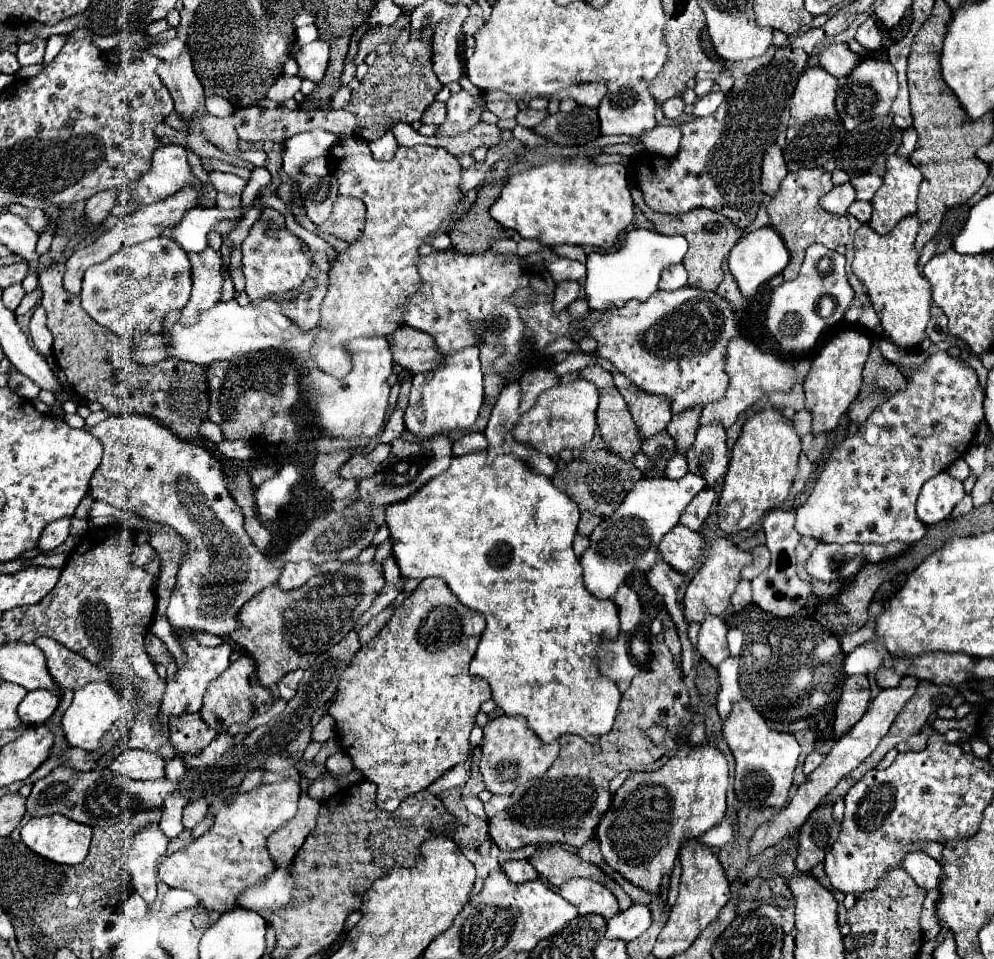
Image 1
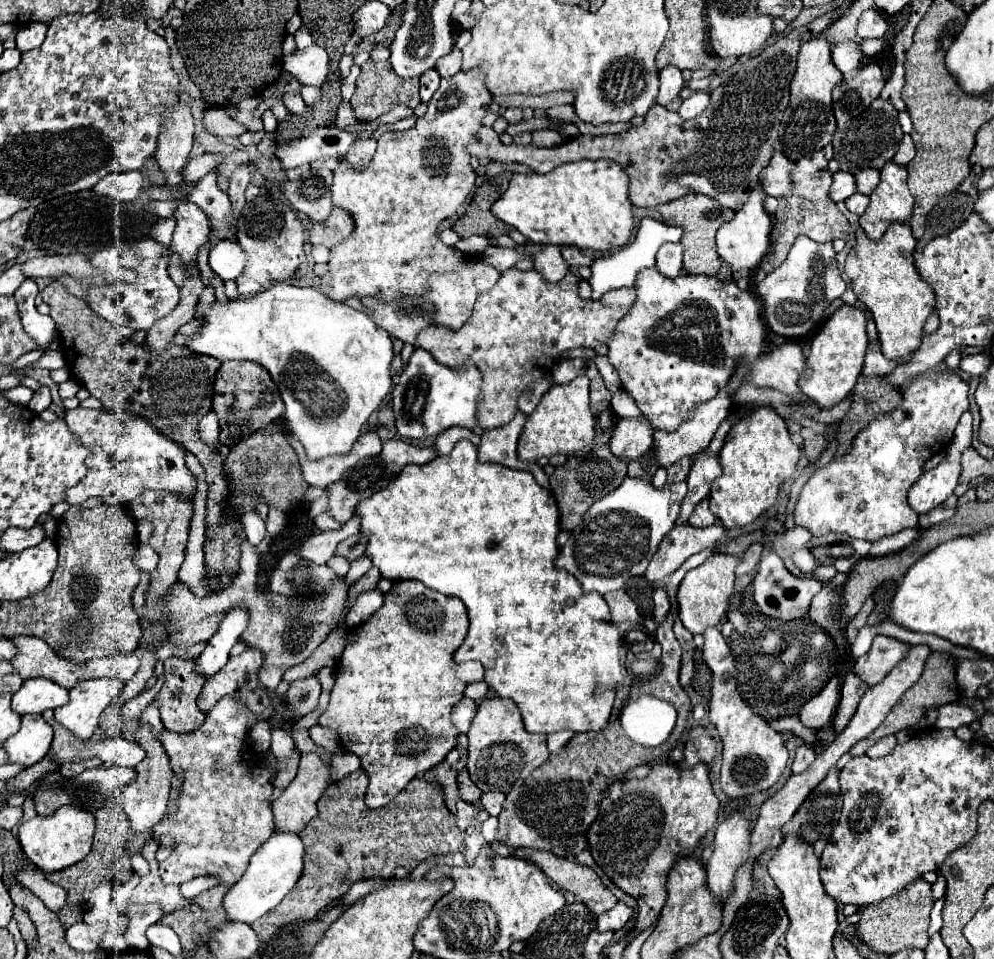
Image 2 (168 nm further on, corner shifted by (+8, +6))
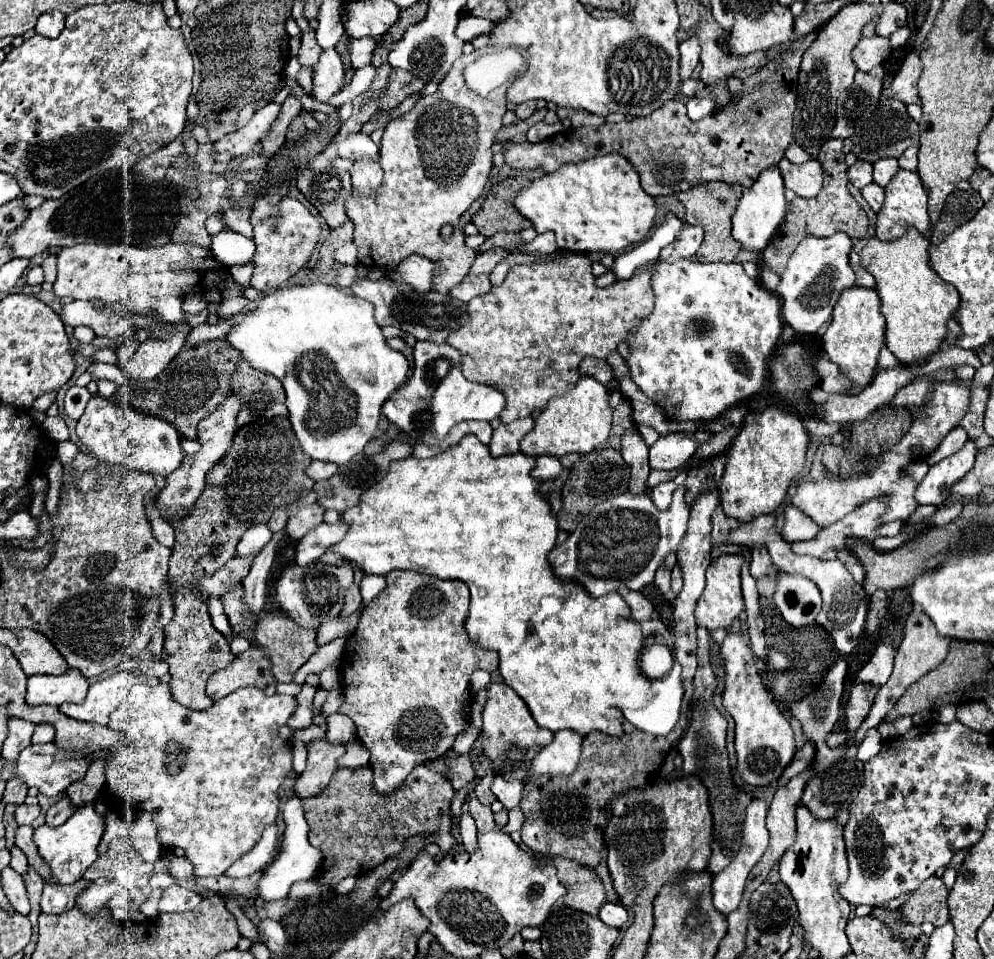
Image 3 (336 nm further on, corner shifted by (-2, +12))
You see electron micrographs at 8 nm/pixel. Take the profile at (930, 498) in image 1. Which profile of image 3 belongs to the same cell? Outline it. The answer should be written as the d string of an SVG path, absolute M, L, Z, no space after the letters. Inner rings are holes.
M967 439L967 443L957 453L929 467L929 473L917 485L915 501L919 505L941 505L947 499L947 491L951 489L951 485L973 467L975 455L977 455L975 441Z

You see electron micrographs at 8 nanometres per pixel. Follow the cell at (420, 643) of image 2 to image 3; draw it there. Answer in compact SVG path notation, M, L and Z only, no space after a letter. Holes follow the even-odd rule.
M391 571L385 579L385 589L363 609L359 625L349 637L341 665L345 703L339 709L357 725L357 735L371 753L369 765L375 773L375 789L383 795L393 793L413 767L433 761L453 747L457 733L469 723L471 673L477 669L491 673L499 665L499 655L471 643L465 631L469 589L463 581L443 581L415 571Z

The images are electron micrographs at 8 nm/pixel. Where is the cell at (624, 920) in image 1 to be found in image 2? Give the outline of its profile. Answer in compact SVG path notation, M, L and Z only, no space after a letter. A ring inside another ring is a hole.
M617 903L613 909L605 911L597 917L597 929L599 931L619 931L625 927L625 923L633 917L633 909L625 903Z

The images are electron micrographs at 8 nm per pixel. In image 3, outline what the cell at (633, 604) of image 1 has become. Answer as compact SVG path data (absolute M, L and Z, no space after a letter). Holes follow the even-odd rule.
M627 587L619 589L619 595L627 601L627 605L631 607L631 619L635 621L649 621L651 615L653 615L653 605L645 599L644 595L641 595L639 591L631 591Z

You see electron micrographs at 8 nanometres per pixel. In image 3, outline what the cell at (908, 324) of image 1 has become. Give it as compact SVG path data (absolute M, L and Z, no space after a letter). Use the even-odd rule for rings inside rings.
M909 229L895 241L871 237L861 251L861 265L877 279L875 289L881 297L881 313L887 319L885 343L903 365L925 361L939 351L947 335L947 321L959 307L959 293L931 269L927 247L927 237Z

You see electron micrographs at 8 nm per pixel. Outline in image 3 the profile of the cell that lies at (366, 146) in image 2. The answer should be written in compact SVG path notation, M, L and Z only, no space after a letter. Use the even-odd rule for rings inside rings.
M373 159L355 161L355 165L351 167L349 173L351 173L353 191L359 195L375 193L381 185L381 179L383 179L383 169L381 169L379 161L373 161Z

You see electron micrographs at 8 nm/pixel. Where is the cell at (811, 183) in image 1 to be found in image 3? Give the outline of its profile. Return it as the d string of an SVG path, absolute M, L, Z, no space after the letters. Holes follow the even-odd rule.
M829 139L823 147L821 147L821 153L817 157L817 161L821 161L823 165L823 189L819 191L817 197L813 199L801 199L801 197L795 197L791 203L789 203L789 211L787 211L787 217L783 221L783 225L777 229L775 237L771 239L771 243L763 249L761 257L763 257L763 263L769 271L781 275L787 267L787 259L791 257L791 253L797 249L797 245L807 237L807 235L813 235L813 237L829 237L833 235L835 231L843 231L847 233L851 239L863 239L867 235L867 229L869 229L869 219L867 219L867 213L859 207L859 203L853 199L853 195L849 193L847 189L847 163L845 163L845 153L843 153L843 141L841 139Z

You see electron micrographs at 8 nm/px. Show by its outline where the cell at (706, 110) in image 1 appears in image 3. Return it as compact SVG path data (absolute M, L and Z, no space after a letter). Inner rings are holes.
M697 95L687 101L687 117L691 121L699 121L699 119L711 115L713 111L715 111L715 101L709 95L705 95L705 97Z

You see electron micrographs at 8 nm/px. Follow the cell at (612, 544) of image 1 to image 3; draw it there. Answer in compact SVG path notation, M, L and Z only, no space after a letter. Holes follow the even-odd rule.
M685 487L673 493L673 501L667 511L659 511L649 493L635 497L631 493L623 493L595 505L567 541L549 553L549 563L553 563L559 553L565 553L567 561L553 569L555 577L561 581L577 581L591 597L617 591L621 585L639 591L653 583L655 571L663 565L667 555L679 551L683 533L687 531L687 519L689 507L685 505Z

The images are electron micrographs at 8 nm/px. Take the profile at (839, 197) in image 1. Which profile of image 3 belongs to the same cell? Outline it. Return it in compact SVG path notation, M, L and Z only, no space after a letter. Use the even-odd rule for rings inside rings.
M857 161L853 167L849 167L849 179L857 189L863 189L873 181L873 165L867 161Z

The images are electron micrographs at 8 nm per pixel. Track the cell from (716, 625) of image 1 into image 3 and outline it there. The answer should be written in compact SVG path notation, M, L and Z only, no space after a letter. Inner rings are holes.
M729 633L721 645L725 657L725 691L723 707L735 719L735 751L737 771L751 785L769 785L779 779L783 769L795 755L795 739L789 721L777 709L771 693L765 689L751 647L739 633Z

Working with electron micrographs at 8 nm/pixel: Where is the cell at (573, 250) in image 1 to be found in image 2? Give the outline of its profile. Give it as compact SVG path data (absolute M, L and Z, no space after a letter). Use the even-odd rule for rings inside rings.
M561 247L561 255L569 267L579 267L579 265L591 265L591 257L585 255L579 247Z

